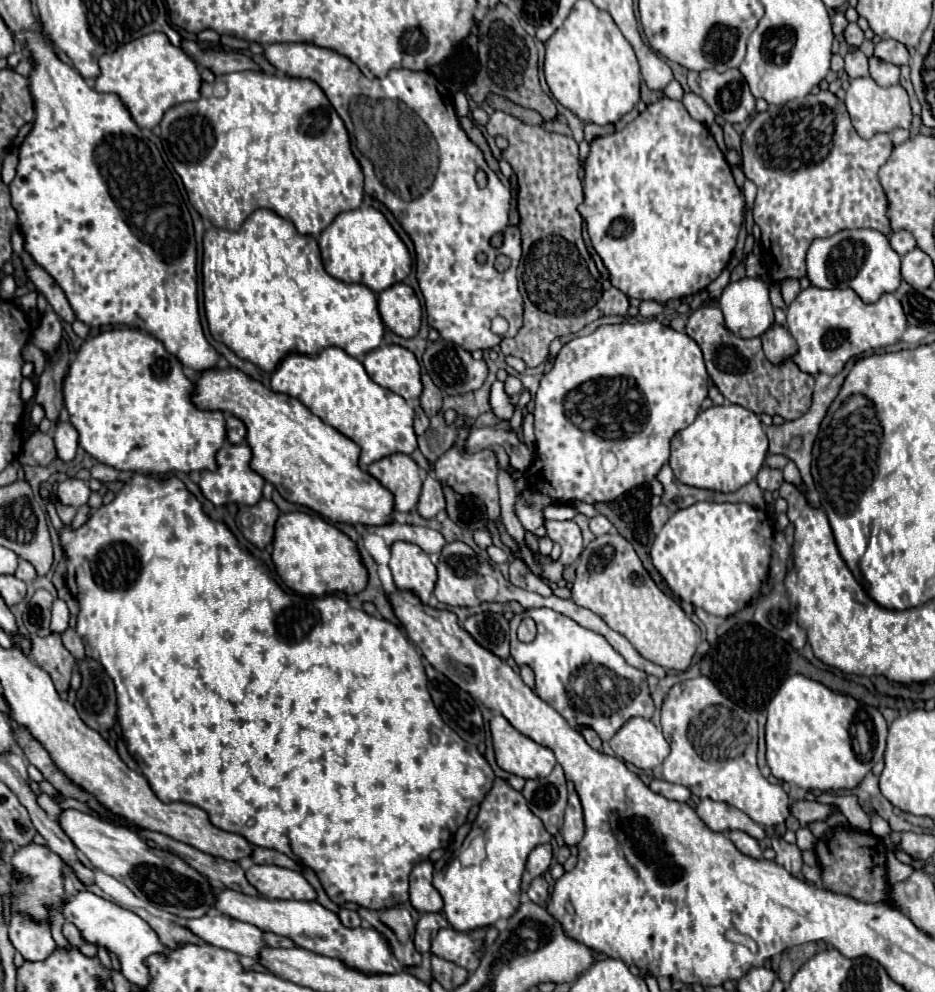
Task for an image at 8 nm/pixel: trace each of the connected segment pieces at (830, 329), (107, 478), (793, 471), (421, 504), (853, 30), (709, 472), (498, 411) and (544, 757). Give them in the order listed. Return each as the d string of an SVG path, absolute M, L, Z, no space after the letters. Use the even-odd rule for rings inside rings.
M808 286L788 306L786 318L788 330L798 346L796 354L792 354L790 360L798 364L802 372L810 374L824 372L834 376L852 356L896 344L906 330L906 316L902 316L902 306L894 298L894 294L884 294L876 304L864 304L852 288L822 290Z
M96 464L90 472L92 472L92 478L96 478L100 482L114 482L120 478L120 472L112 466L106 466L106 464Z
M788 462L782 472L784 472L784 480L786 482L794 484L796 488L802 488L802 478L800 478L800 472L798 472L798 468L796 468L794 462Z
M428 476L424 480L422 494L420 494L420 500L418 500L418 512L424 518L436 518L436 514L442 512L444 508L446 508L446 500L444 500L444 494L442 494L442 484L436 478Z
M848 24L848 28L844 30L844 40L846 40L846 44L848 44L850 48L858 48L858 46L862 44L864 34L862 34L862 30L858 28L858 24Z
M736 404L702 410L696 420L672 440L670 466L682 484L714 492L736 492L756 478L768 456L768 438L760 418Z
M494 382L492 384L492 392L490 392L490 406L492 406L492 412L496 414L498 420L510 420L516 406L512 404L510 396L504 392L504 384L502 382Z
M496 714L490 720L490 732L496 752L496 762L504 772L516 774L526 780L544 778L556 766L556 756L552 750L532 742L530 738L522 736L510 722Z

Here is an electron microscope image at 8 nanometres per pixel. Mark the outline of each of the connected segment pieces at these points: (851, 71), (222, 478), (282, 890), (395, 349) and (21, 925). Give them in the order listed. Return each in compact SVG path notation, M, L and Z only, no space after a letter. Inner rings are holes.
M850 50L846 54L846 72L850 78L866 78L868 76L868 58L860 50Z
M226 442L218 454L216 454L216 464L218 468L214 472L200 472L200 492L206 500L210 500L214 506L224 506L224 504L232 504L232 502L242 502L242 504L256 504L262 498L262 486L264 486L264 478L260 474L256 474L254 470L250 470L250 446L248 444L230 444Z
M250 866L246 880L266 898L276 900L316 900L314 888L300 872L280 866Z
M396 344L380 346L364 356L362 366L366 368L368 376L382 388L400 394L408 402L418 400L422 392L420 366L410 350Z
M12 912L8 936L16 952L20 952L22 958L28 962L46 960L46 956L54 954L56 950L56 942L50 936L50 928L46 924L30 924L30 920L18 916L16 912Z

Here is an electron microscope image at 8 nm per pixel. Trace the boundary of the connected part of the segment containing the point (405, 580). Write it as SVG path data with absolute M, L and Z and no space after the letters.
M395 542L391 548L390 570L398 590L414 592L422 604L430 604L437 569L429 556L415 544Z

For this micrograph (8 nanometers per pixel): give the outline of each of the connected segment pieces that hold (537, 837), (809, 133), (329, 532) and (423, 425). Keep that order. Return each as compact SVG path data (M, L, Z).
M496 778L490 792L480 804L474 828L484 828L486 860L484 866L460 866L458 860L434 874L434 888L444 900L444 916L458 932L472 932L476 928L494 926L500 918L510 918L520 906L520 880L528 854L552 840L542 822L530 812L522 792L514 790L504 778Z
M828 90L808 94L802 100L792 100L782 106L768 106L766 112L752 118L742 134L742 170L746 178L758 186L752 214L762 230L762 260L772 280L806 276L804 260L814 238L826 238L846 228L874 228L882 234L890 234L886 196L878 182L878 170L890 158L892 150L894 144L888 134L878 134L870 140L860 138L844 102Z
M288 512L280 514L274 534L272 560L278 576L298 594L324 596L332 592L358 594L368 584L368 570L356 542L318 514Z
M416 406L416 416L414 416L414 432L416 432L418 436L422 436L422 434L426 432L426 428L428 428L428 418L426 418L426 414L422 412L422 408L420 408L420 406Z

